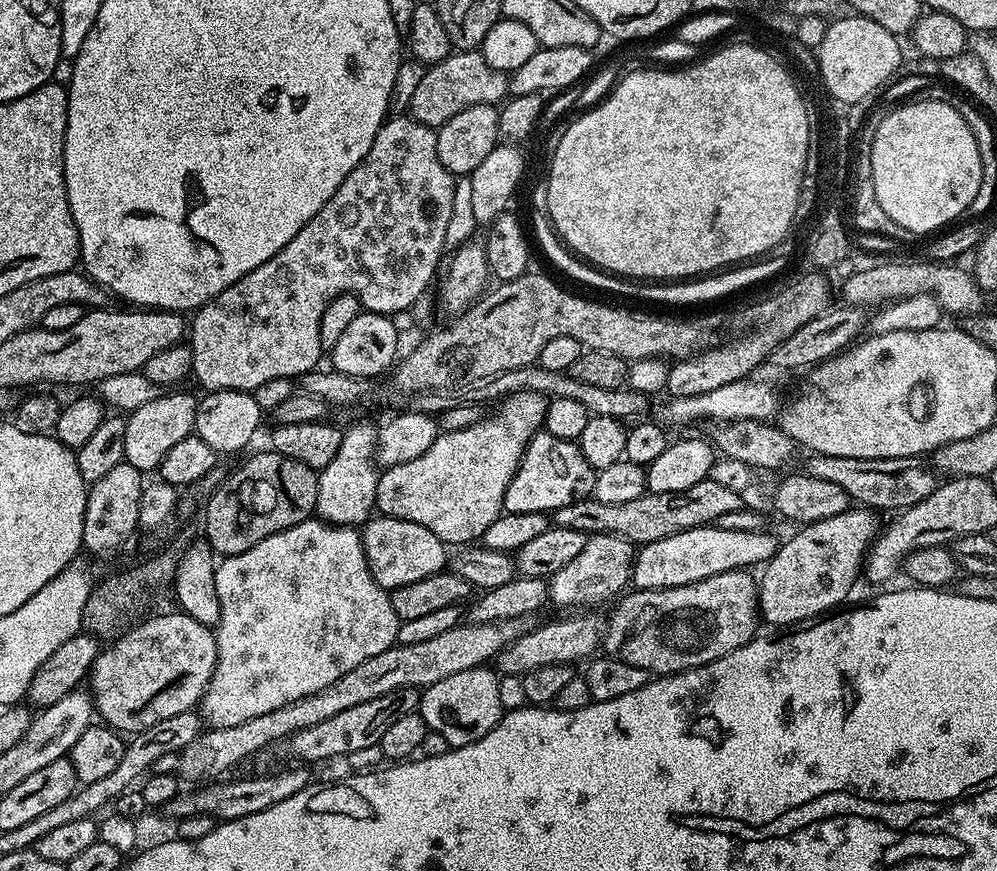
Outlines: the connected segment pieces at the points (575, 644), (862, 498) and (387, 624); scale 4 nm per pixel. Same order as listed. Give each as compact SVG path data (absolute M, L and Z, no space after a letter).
M588 610L585 616L568 614L565 620L552 620L549 624L537 623L526 634L522 634L514 642L510 642L500 651L494 660L495 667L501 673L509 676L521 677L524 673L534 670L538 666L547 664L575 665L576 660L583 656L591 657L601 647L606 631L606 620L595 616L594 611Z
M813 453L806 465L809 476L837 483L846 490L851 501L872 510L890 510L894 512L916 505L936 489L937 473L926 468L921 459L908 457L906 459L864 459L838 458L834 455L818 455Z
M319 518L303 520L298 526L290 526L278 534L270 534L270 538L258 542L258 546L250 546L250 550L242 554L223 557L216 566L216 585L220 615L224 618L224 632L228 632L228 636L240 636L240 632L244 632L244 696L248 696L248 692L256 692L256 696L264 692L264 696L256 700L256 712L260 712L260 708L278 710L278 706L286 706L290 702L298 702L299 699L318 694L320 690L326 690L330 682L338 682L342 674L366 662L366 658L374 658L374 654L382 654L382 650L391 648L396 643L401 621L394 614L391 595L382 586L378 586L378 582L374 582L370 574L360 532L355 527L328 524Z

